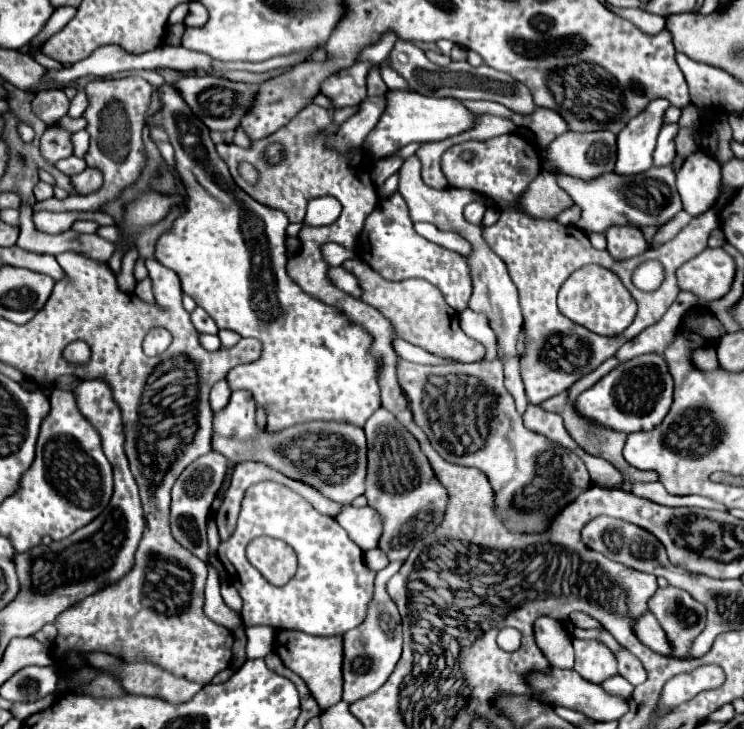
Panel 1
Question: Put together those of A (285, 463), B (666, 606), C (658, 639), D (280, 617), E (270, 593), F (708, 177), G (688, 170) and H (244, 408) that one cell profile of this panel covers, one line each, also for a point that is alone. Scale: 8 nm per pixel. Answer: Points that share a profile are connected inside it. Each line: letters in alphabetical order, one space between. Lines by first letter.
A H
B
C
D E
F G

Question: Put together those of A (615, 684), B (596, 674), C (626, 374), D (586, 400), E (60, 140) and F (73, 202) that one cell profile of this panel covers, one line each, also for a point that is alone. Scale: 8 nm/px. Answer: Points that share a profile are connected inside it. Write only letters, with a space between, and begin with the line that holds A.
A
B
C D
E
F

